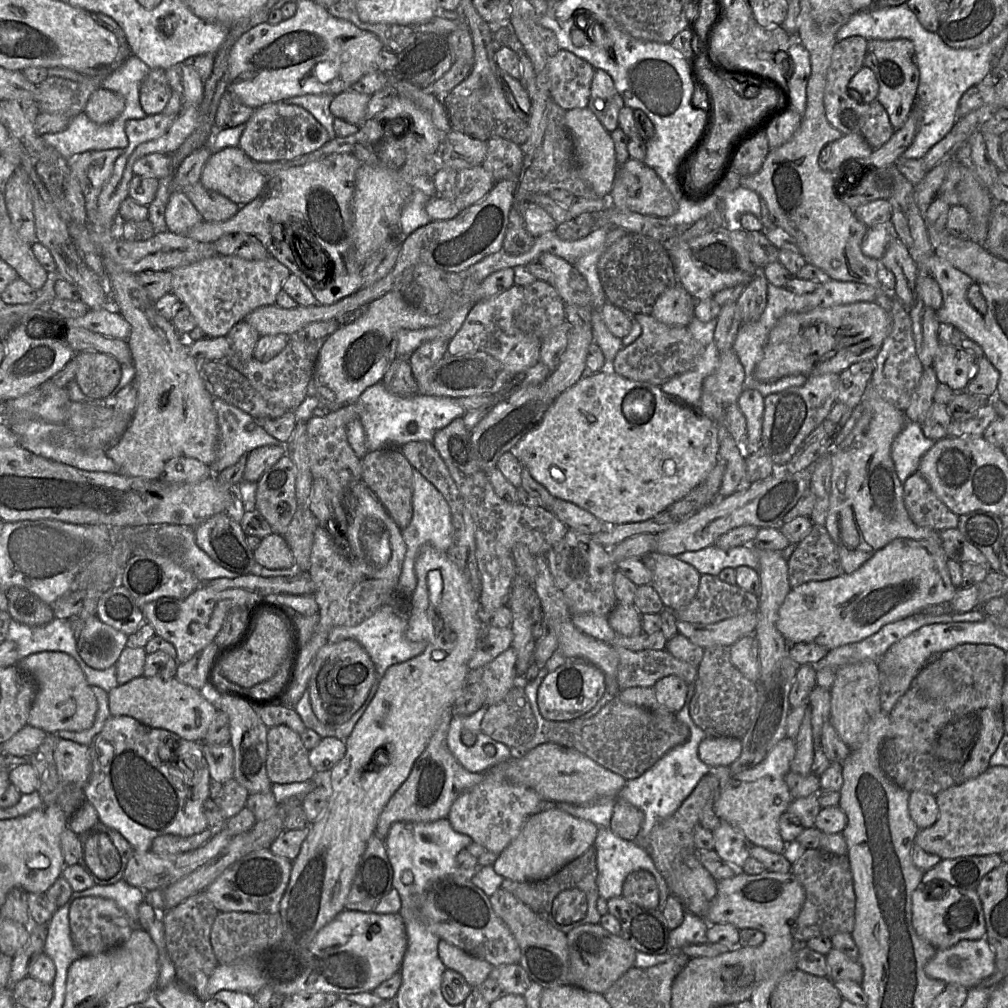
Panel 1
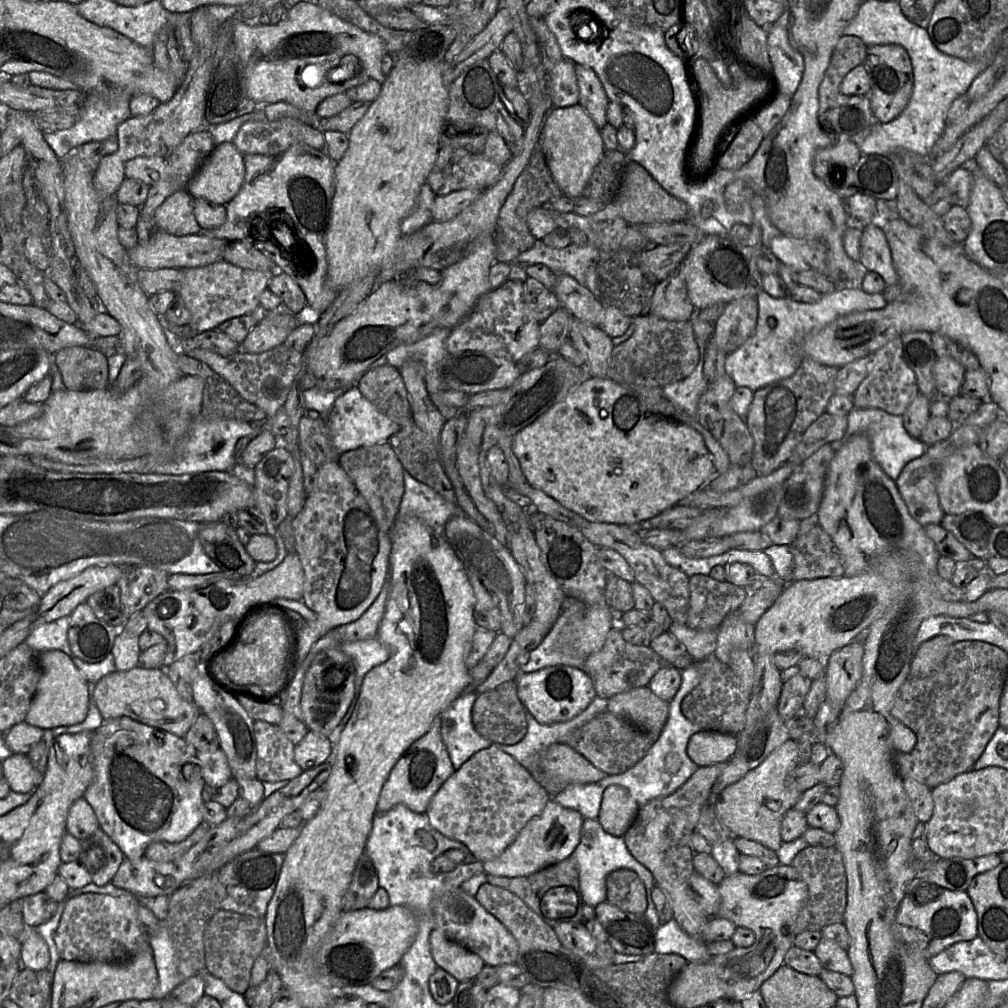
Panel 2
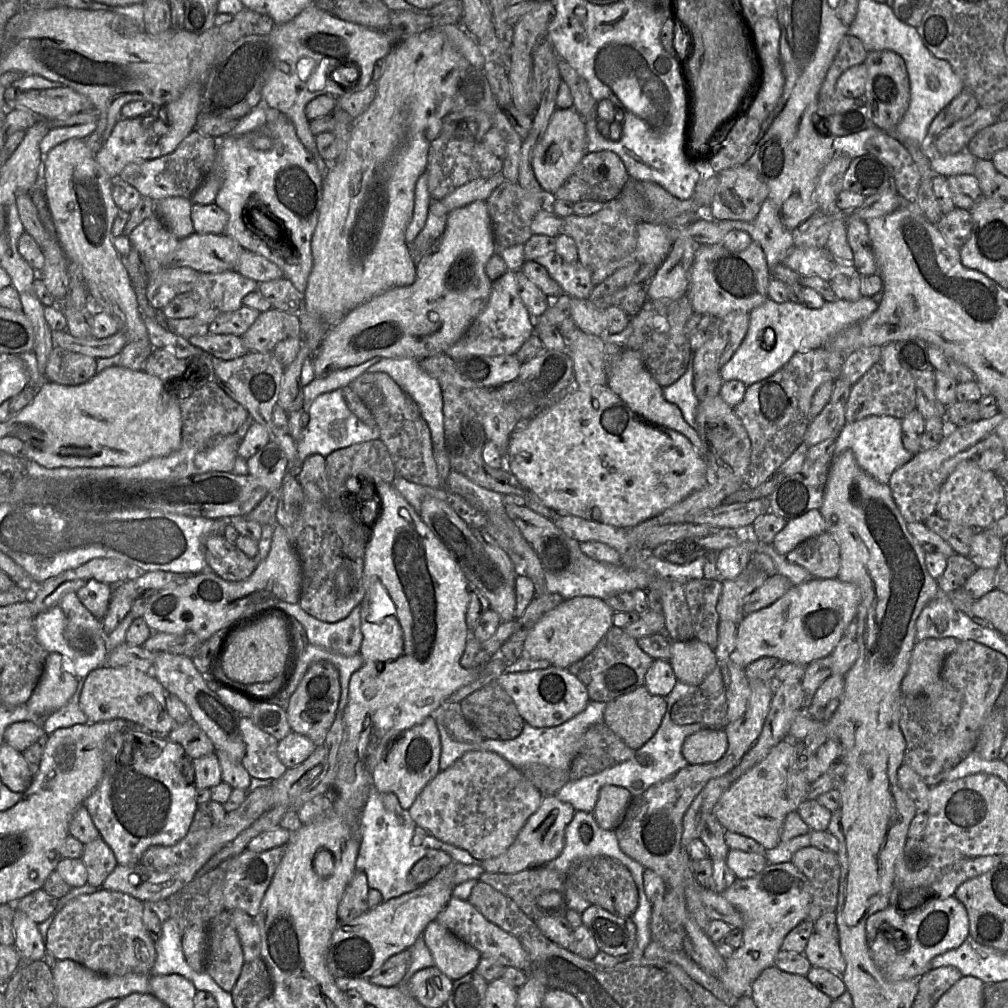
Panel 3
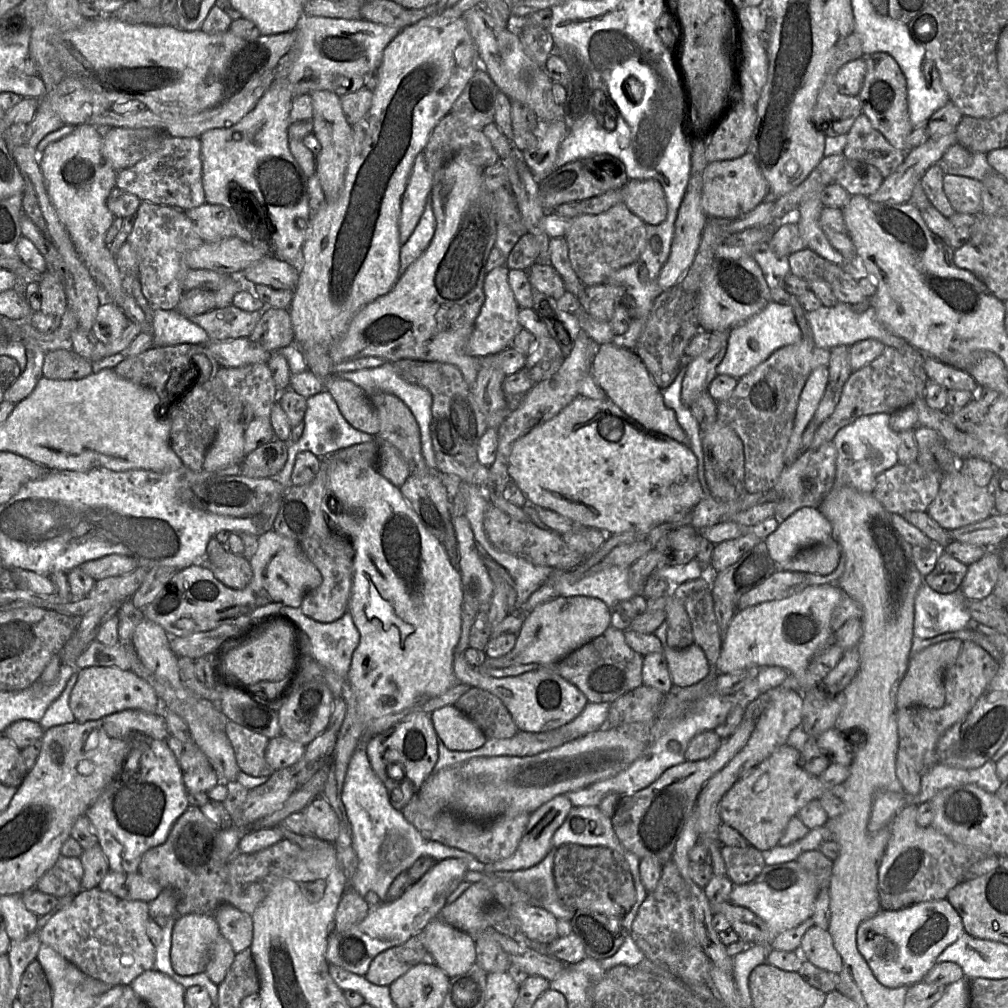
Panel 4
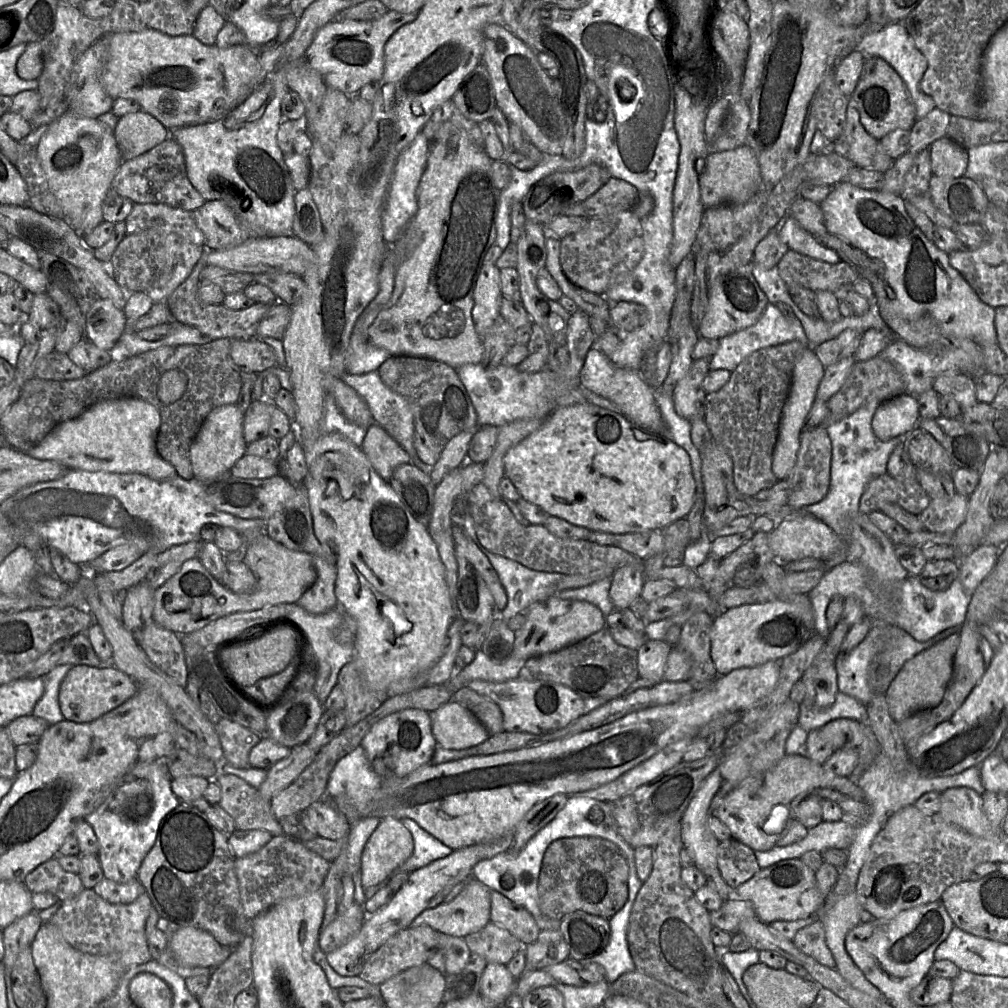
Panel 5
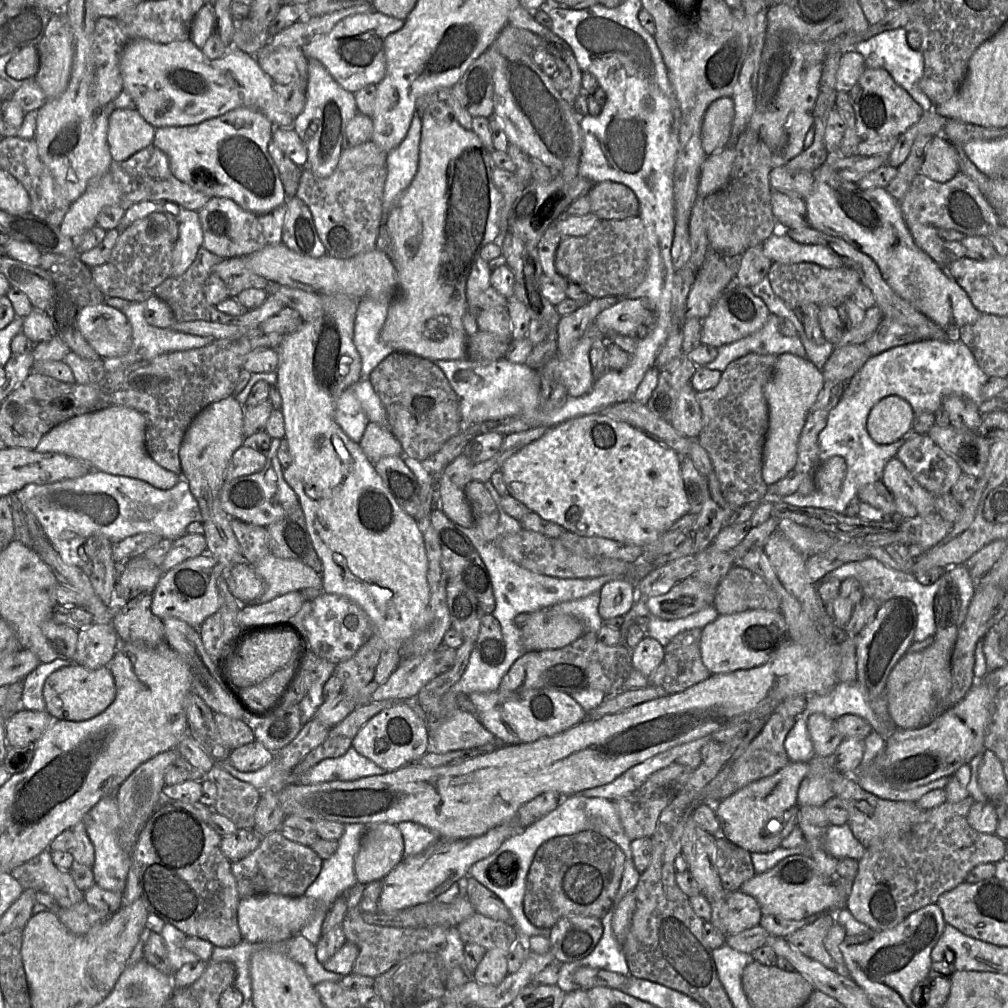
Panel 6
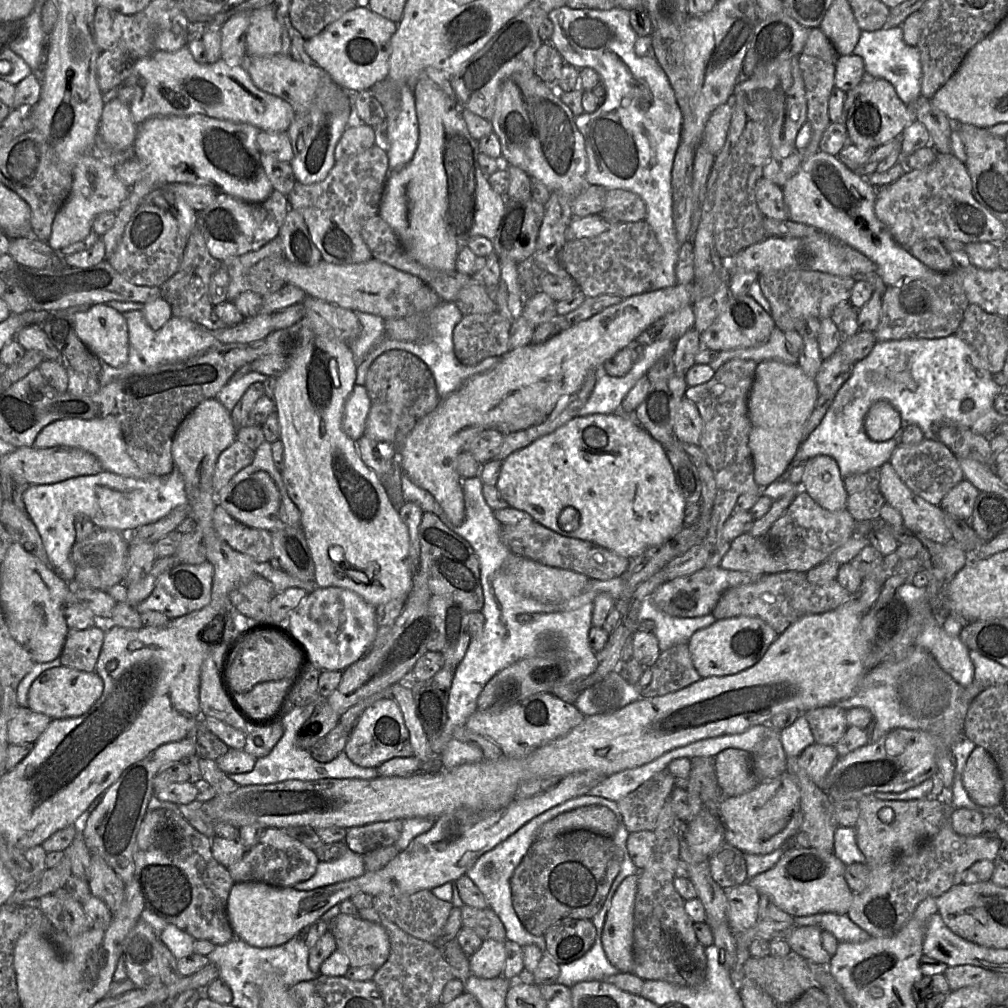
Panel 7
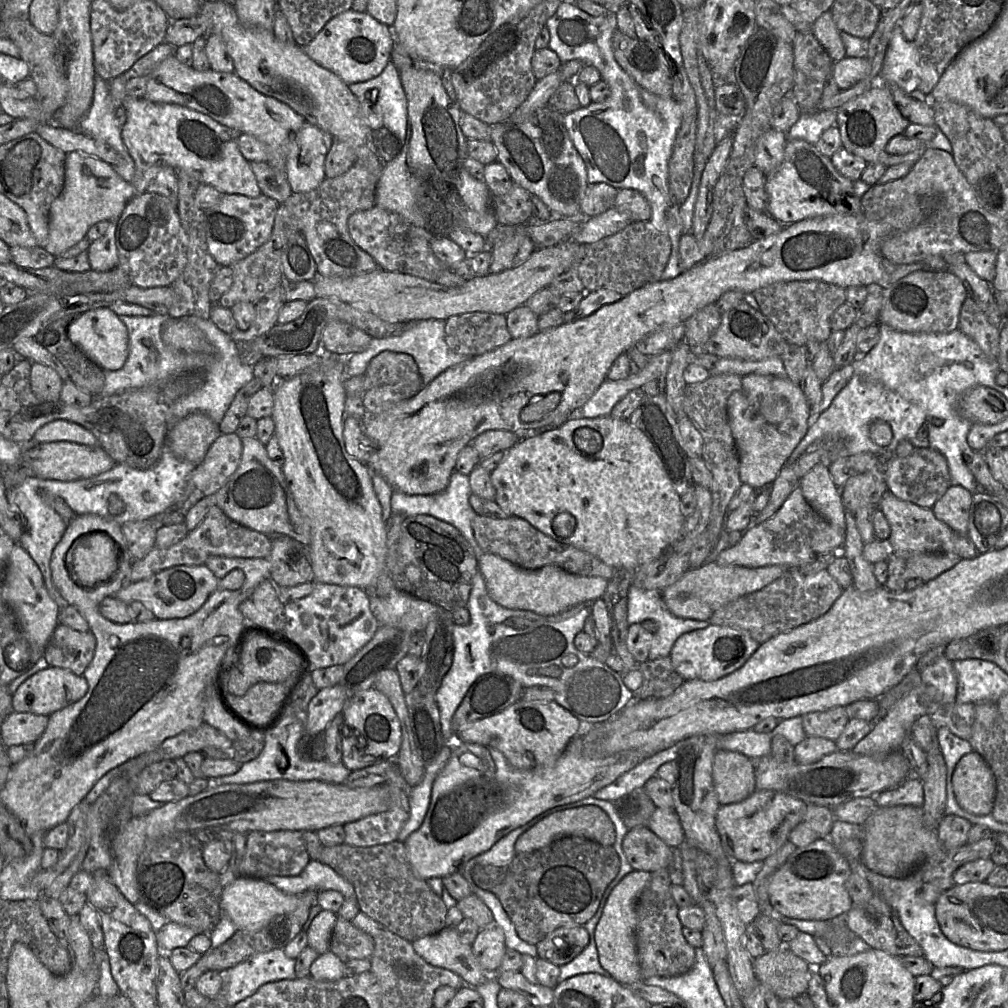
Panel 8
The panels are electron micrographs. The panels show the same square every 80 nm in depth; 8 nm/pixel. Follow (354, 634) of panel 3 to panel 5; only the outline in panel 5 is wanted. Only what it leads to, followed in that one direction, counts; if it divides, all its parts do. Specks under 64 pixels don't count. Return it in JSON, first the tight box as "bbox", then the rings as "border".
{"bbox":[287,603,354,703],"border":[[[297,603],[290,605],[287,616],[296,621],[309,637],[311,648],[317,660],[317,678],[313,691],[318,699],[324,703],[334,686],[338,684],[340,670],[354,656],[354,645],[341,644],[335,639],[335,629],[343,622],[343,611],[337,607],[327,613],[314,615],[308,613]]]}

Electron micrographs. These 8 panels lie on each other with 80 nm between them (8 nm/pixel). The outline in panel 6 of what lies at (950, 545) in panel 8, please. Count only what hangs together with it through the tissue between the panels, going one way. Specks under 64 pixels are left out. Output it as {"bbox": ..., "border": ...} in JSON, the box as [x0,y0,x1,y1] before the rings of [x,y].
{"bbox":[881,456,937,516],"border":[[[896,456],[885,465],[881,481],[894,499],[906,498],[916,508],[917,515],[923,516],[937,512],[933,495],[913,478],[909,470]]]}

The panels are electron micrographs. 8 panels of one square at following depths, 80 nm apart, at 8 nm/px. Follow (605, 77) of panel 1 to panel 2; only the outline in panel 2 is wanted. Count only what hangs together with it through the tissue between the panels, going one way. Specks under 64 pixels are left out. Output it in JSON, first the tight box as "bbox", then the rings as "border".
{"bbox":[575,65,610,129],"border":[[[576,65],[575,72],[579,87],[579,105],[600,129],[608,123],[606,110],[610,99],[594,70]]]}

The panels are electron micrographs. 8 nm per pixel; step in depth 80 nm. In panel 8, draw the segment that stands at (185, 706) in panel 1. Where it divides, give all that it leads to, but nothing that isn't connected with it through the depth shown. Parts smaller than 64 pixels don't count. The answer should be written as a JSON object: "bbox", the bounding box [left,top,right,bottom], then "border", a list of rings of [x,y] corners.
{"bbox":[12,667,88,716],"border":[[[48,667],[26,679],[12,694],[12,712],[26,712],[50,716],[76,701],[87,692],[88,683],[83,675],[76,675],[70,670]]]}

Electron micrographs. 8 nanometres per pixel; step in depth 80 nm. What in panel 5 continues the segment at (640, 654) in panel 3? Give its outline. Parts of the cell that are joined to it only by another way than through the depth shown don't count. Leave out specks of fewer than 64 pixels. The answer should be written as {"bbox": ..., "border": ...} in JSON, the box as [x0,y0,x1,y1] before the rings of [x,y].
{"bbox":[517,628,639,700],"border":[[[604,628],[562,650],[527,659],[517,678],[555,682],[572,689],[583,699],[601,697],[610,700],[623,695],[639,678],[637,662],[637,651],[617,644],[608,628]]]}

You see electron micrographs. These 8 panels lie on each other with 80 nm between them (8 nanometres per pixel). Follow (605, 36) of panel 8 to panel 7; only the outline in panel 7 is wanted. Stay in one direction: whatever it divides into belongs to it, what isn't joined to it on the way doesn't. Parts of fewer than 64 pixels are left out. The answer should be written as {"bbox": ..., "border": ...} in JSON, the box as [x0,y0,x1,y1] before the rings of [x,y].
{"bbox":[548,5,683,291],"border":[[[567,5],[552,10],[548,14],[549,20],[553,24],[553,34],[549,40],[550,44],[560,53],[563,60],[567,64],[571,64],[581,70],[582,68],[594,69],[601,78],[601,84],[604,85],[606,90],[605,101],[598,107],[594,112],[584,112],[578,116],[575,116],[575,124],[579,131],[582,133],[585,141],[585,149],[588,160],[588,169],[586,172],[586,184],[588,185],[600,185],[608,189],[624,189],[632,191],[639,195],[646,204],[647,214],[645,221],[650,225],[654,231],[659,244],[662,247],[662,263],[660,266],[660,273],[656,279],[652,282],[649,291],[659,290],[667,287],[671,287],[677,283],[676,278],[676,264],[678,261],[680,245],[676,237],[676,231],[673,220],[673,189],[671,184],[671,172],[673,162],[677,148],[681,142],[680,135],[682,130],[683,115],[681,109],[677,103],[675,93],[669,83],[666,73],[660,66],[655,58],[650,43],[649,36],[639,36],[631,27],[630,24],[630,10],[621,8],[612,8],[610,10],[599,10],[599,9],[574,9]]]}

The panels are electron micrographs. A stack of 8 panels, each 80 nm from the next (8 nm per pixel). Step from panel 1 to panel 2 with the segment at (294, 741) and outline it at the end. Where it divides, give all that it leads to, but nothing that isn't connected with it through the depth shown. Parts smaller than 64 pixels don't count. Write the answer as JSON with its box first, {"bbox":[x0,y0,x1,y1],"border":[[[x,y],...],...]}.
{"bbox":[254,720,304,782],"border":[[[254,720],[256,775],[262,782],[290,781],[304,771],[294,760],[295,744],[277,726]]]}

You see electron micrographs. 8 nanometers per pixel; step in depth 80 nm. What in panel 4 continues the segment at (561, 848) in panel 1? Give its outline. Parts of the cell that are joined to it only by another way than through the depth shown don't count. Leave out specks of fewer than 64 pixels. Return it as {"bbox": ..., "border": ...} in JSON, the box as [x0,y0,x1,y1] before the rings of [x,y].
{"bbox":[484,795,572,873],"border":[[[566,795],[549,800],[530,814],[529,821],[515,852],[493,863],[484,864],[488,873],[511,872],[540,863],[552,848],[552,838],[569,814],[572,803]]]}

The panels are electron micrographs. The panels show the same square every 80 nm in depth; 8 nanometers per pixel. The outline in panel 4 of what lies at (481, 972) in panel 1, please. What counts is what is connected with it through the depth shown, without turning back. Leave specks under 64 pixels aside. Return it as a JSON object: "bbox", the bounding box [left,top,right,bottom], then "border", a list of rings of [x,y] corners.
{"bbox":[422,918,476,978],"border":[[[436,918],[422,931],[422,938],[436,965],[450,978],[476,963],[475,937]]]}

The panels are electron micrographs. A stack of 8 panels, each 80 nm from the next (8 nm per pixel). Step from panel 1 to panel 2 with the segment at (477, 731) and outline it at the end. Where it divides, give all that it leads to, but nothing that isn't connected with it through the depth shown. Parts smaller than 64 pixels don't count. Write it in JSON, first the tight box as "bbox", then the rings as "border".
{"bbox":[440,692,492,769],"border":[[[464,692],[458,699],[456,699],[451,706],[445,710],[440,717],[441,735],[443,743],[445,744],[451,762],[455,769],[458,769],[476,752],[490,748],[492,742],[480,736],[474,729],[471,713],[472,707],[476,697],[479,694],[471,694]]]}

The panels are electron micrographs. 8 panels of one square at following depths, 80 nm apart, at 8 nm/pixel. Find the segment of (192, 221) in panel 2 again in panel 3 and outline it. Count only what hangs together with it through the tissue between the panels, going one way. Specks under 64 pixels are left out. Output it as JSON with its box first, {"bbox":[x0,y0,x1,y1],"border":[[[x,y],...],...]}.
{"bbox":[155,196,195,239],"border":[[[171,196],[161,199],[155,205],[156,214],[179,239],[192,235],[195,232],[191,218],[193,206],[191,198]]]}

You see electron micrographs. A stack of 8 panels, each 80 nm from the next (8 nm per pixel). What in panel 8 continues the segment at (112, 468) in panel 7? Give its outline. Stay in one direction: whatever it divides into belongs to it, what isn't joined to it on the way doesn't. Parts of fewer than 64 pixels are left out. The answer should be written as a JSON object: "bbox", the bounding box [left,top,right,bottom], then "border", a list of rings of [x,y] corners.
{"bbox":[34,420,98,446],"border":[[[66,420],[52,421],[34,434],[34,441],[37,444],[68,441],[87,446],[98,446],[96,436],[83,426]]]}

